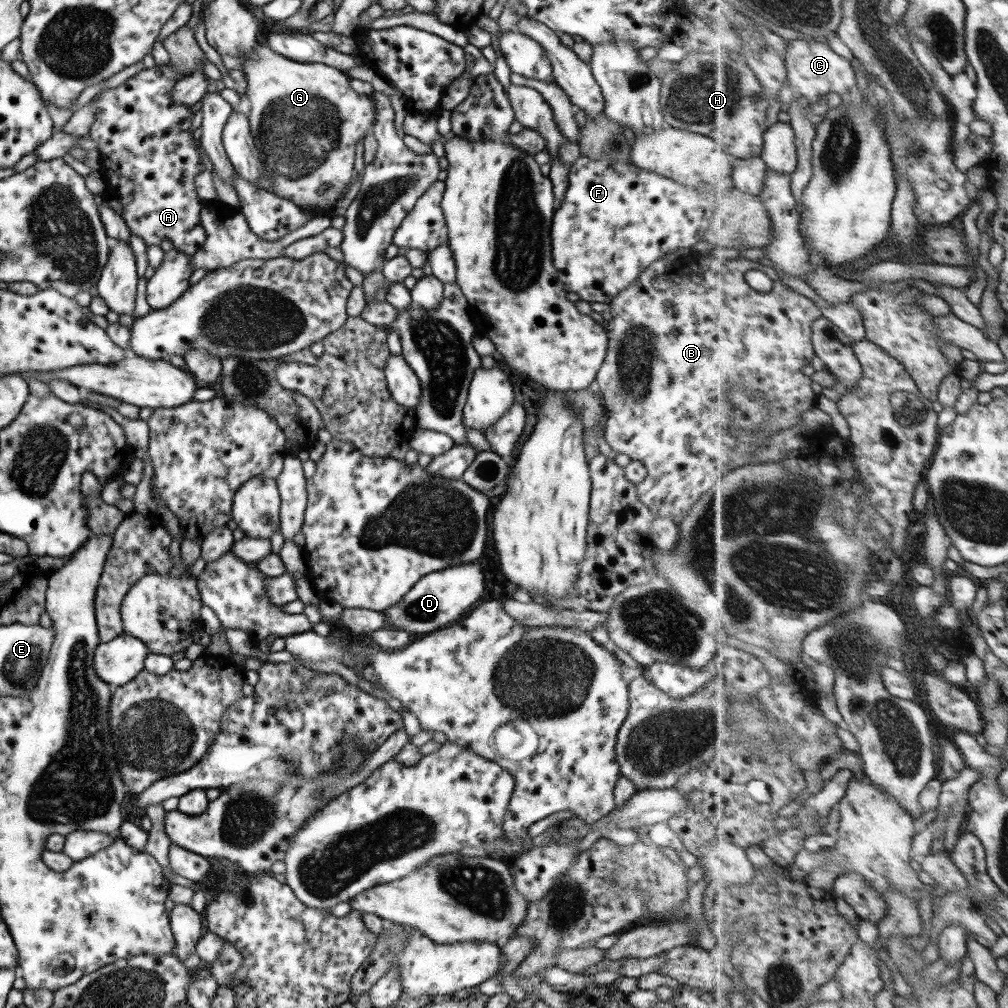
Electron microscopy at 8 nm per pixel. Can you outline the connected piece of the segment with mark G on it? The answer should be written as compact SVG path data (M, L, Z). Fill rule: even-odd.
M259 43L239 57L247 59L242 72L246 77L247 95L252 107L249 123L263 160L265 177L273 180L274 194L295 202L302 210L332 216L332 207L344 197L342 192L354 174L356 144L371 133L375 123L375 102L369 95L352 90L351 78L344 71L323 63L295 62L266 44Z

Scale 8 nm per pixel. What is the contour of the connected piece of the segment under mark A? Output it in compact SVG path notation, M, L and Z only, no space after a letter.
M170 63L163 65L142 70L118 87L101 92L95 100L95 120L87 138L98 144L97 151L102 158L100 169L107 182L108 196L120 200L123 210L119 215L131 234L140 236L147 246L159 246L162 240L170 240L178 252L193 255L203 247L207 237L200 221L204 202L194 187L194 178L204 171L205 165L190 130L194 115L192 105L175 103L171 95L171 90L182 76Z

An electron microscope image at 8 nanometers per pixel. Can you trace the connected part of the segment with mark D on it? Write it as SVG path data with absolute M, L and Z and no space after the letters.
M477 560L477 562L450 566L423 576L404 594L400 602L383 610L383 615L387 618L390 627L426 634L444 629L444 626L448 626L450 622L464 616L464 612L480 600L482 594L484 594L484 574Z

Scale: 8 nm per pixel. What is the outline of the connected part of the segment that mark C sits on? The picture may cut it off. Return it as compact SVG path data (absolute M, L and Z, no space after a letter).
M802 39L790 40L786 50L786 62L789 74L789 84L800 95L809 98L812 103L818 103L822 96L836 98L844 92L853 93L858 86L858 76L852 66L852 61L838 54L829 43L812 43Z

